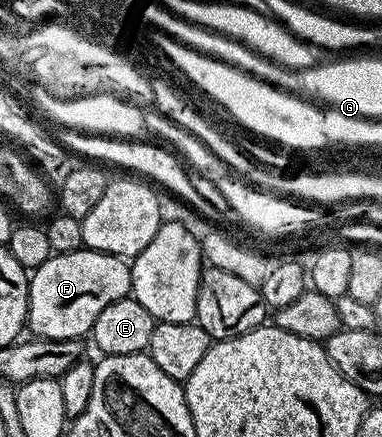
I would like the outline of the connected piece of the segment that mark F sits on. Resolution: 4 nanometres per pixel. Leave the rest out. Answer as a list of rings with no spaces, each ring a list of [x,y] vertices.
[[[79,248],[73,253],[54,253],[29,278],[29,320],[27,329],[34,338],[46,337],[52,341],[81,339],[92,330],[95,319],[103,307],[130,296],[133,275],[130,266],[122,258],[94,249]]]

